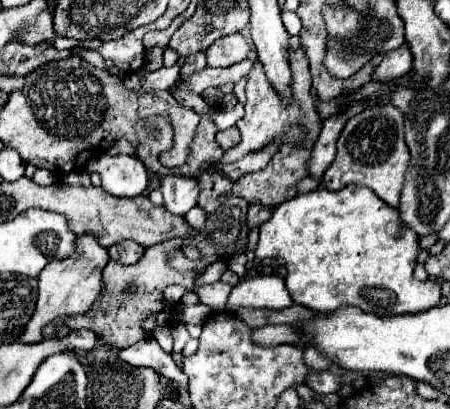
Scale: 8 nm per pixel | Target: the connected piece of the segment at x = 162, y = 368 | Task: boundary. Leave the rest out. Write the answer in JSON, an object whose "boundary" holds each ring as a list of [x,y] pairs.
{"boundary":[[[143,337],[129,349],[120,350],[117,357],[131,367],[149,367],[163,377],[169,377],[179,389],[187,389],[185,373],[175,365],[171,355],[167,355],[153,337]]]}

